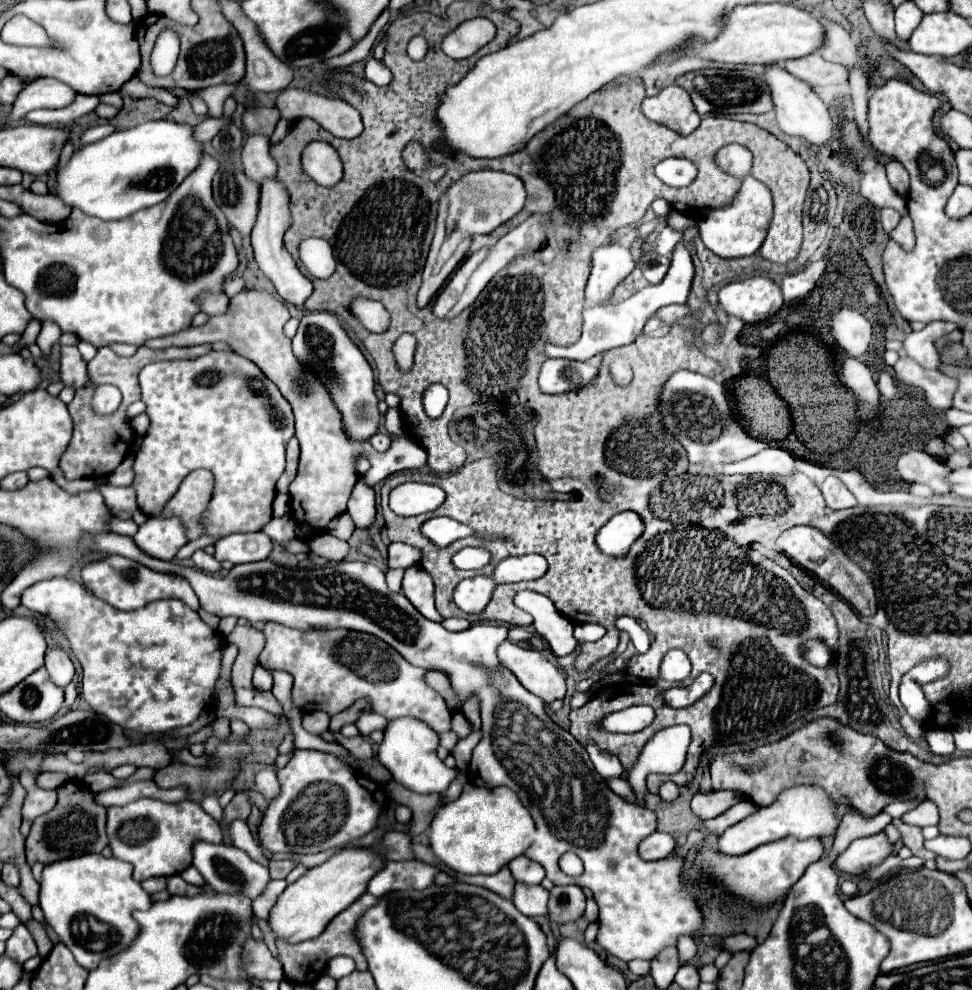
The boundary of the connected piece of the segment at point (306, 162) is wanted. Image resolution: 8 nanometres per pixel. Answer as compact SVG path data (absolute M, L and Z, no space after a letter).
M310 143L302 151L302 167L315 182L324 186L336 185L343 176L343 167L336 149L328 143Z

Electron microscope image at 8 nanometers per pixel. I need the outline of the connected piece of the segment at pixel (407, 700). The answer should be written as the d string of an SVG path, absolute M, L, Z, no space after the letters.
M280 623L264 625L266 647L260 653L260 663L264 667L284 669L294 677L292 685L292 703L300 711L324 711L336 715L358 699L370 701L374 713L384 715L386 719L414 717L424 721L436 733L450 729L452 713L446 707L446 701L428 687L420 667L412 667L398 651L394 651L384 641L368 633L332 629L332 631L296 631Z

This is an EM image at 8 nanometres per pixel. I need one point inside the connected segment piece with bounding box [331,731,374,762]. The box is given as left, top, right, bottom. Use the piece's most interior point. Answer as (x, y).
(359, 747)

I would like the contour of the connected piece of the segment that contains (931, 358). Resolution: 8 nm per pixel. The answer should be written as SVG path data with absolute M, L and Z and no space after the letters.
M934 321L928 323L922 331L912 331L906 341L904 341L904 349L908 353L908 357L912 357L914 361L918 361L920 365L928 367L928 369L936 369L940 363L938 351L936 351L936 341L948 333L952 333L956 329L956 325L952 323L944 323L944 321Z

